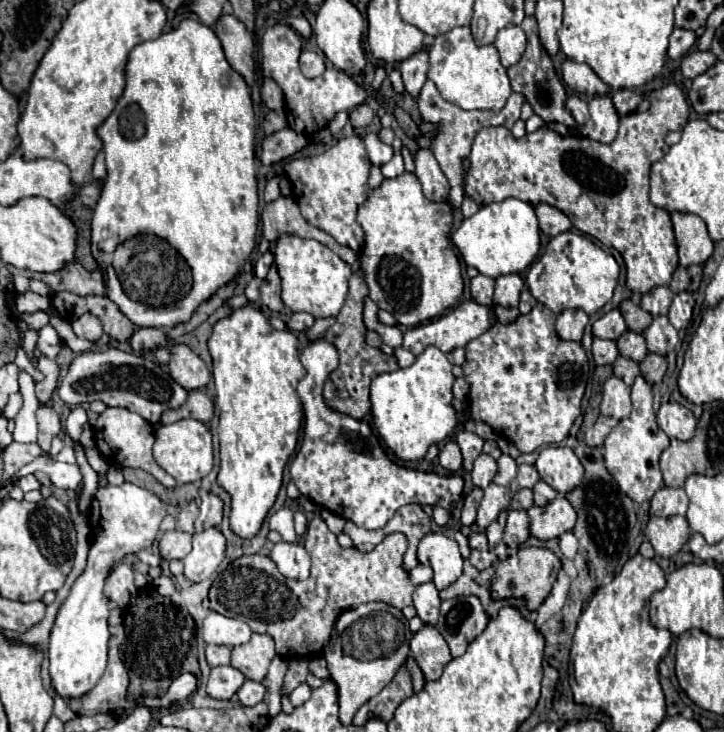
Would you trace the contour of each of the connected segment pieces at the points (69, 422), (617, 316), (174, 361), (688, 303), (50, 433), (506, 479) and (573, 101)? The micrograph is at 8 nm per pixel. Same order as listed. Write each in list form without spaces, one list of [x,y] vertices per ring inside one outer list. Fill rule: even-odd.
[[[77,405],[71,413],[69,413],[69,417],[65,419],[65,431],[75,439],[75,441],[79,441],[79,435],[81,435],[81,431],[83,431],[83,425],[87,423],[87,413],[85,413],[85,409],[81,407],[81,405]]]
[[[611,309],[609,313],[605,313],[603,317],[599,317],[593,323],[593,335],[597,339],[611,339],[611,341],[615,341],[625,331],[627,331],[627,325],[625,325],[619,309]]]
[[[171,345],[169,371],[173,381],[177,381],[187,391],[203,389],[211,381],[211,371],[187,345]]]
[[[681,292],[675,295],[671,307],[669,307],[669,321],[675,329],[683,329],[689,325],[693,315],[693,308],[695,305],[695,300],[692,293]]]
[[[41,405],[37,409],[37,423],[39,423],[39,445],[51,445],[51,439],[61,433],[61,419],[57,411],[49,405]]]
[[[501,455],[497,459],[497,463],[499,463],[499,471],[497,471],[493,483],[495,485],[509,485],[517,475],[517,463],[509,455]]]
[[[573,95],[573,97],[569,97],[569,99],[567,99],[567,109],[569,109],[569,111],[571,111],[571,115],[575,117],[577,125],[583,125],[583,123],[587,121],[587,117],[589,117],[587,101],[583,101],[583,99],[581,99],[581,97],[577,97],[577,95]]]

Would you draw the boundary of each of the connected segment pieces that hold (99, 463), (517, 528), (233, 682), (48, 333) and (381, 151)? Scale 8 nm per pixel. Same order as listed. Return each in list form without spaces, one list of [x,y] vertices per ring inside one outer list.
[[[83,447],[83,451],[85,451],[85,457],[87,457],[89,465],[91,465],[97,473],[103,473],[103,469],[107,469],[105,457],[103,457],[95,447]]]
[[[509,511],[509,517],[507,517],[507,527],[505,527],[505,535],[503,535],[503,541],[507,547],[511,547],[513,551],[525,543],[529,537],[529,517],[527,517],[527,511]]]
[[[231,665],[213,667],[207,681],[207,693],[213,699],[231,699],[243,685],[243,681],[245,681],[243,673]]]
[[[45,325],[45,327],[39,331],[37,347],[39,347],[39,351],[41,351],[45,357],[49,357],[49,359],[57,357],[59,349],[61,349],[61,339],[59,339],[57,331],[55,331],[51,325]]]
[[[369,133],[363,141],[365,141],[365,147],[367,147],[369,161],[371,161],[373,165],[381,167],[381,165],[385,165],[387,161],[391,161],[391,157],[393,157],[393,147],[391,147],[391,145],[381,143],[379,137],[373,135],[373,133]]]

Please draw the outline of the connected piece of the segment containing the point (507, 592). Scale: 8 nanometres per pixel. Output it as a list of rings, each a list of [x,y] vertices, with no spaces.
[[[541,547],[519,549],[519,553],[501,561],[497,566],[493,583],[491,583],[491,597],[493,599],[511,599],[511,597],[525,599],[527,609],[535,611],[547,599],[559,569],[561,569],[561,561],[549,549],[541,549]]]

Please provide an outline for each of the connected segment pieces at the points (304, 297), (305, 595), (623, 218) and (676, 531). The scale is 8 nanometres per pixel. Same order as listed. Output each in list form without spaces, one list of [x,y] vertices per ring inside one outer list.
[[[281,235],[275,245],[275,265],[281,277],[281,299],[285,307],[289,307],[293,313],[311,313],[313,317],[335,317],[339,309],[345,303],[347,297],[347,281],[351,277],[351,267],[341,261],[331,249],[321,245],[315,239],[301,239],[297,235]]]
[[[313,517],[307,525],[305,533],[305,549],[311,555],[311,575],[307,581],[287,581],[271,561],[271,557],[263,555],[243,555],[237,561],[233,561],[219,577],[213,581],[207,597],[207,607],[211,611],[217,611],[225,617],[235,617],[245,621],[255,633],[267,633],[275,641],[275,651],[283,659],[313,659],[321,649],[327,645],[331,629],[339,613],[353,605],[369,603],[369,601],[383,601],[387,605],[393,605],[397,609],[403,609],[411,605],[411,595],[415,585],[409,581],[407,571],[403,571],[403,553],[407,549],[407,539],[403,533],[391,533],[387,535],[373,551],[361,553],[359,549],[343,549],[337,543],[337,537],[327,529],[325,521],[321,517]]]
[[[667,85],[653,91],[649,95],[649,101],[649,111],[621,117],[619,135],[609,145],[591,141],[583,135],[559,135],[547,125],[543,125],[535,133],[527,133],[521,139],[515,139],[511,131],[503,127],[483,127],[473,141],[469,155],[471,167],[465,179],[465,195],[479,205],[505,201],[507,197],[515,197],[531,205],[549,203],[561,209],[573,221],[573,227],[593,235],[603,245],[613,247],[623,255],[627,267],[627,287],[631,291],[639,291],[643,295],[659,285],[669,285],[671,275],[677,267],[677,245],[669,213],[649,201],[649,169],[669,151],[669,145],[663,137],[669,131],[681,131],[685,127],[689,117],[689,103],[685,99],[685,93],[677,85]]]
[[[651,517],[645,527],[645,537],[661,557],[673,557],[691,537],[691,529],[685,517]]]

